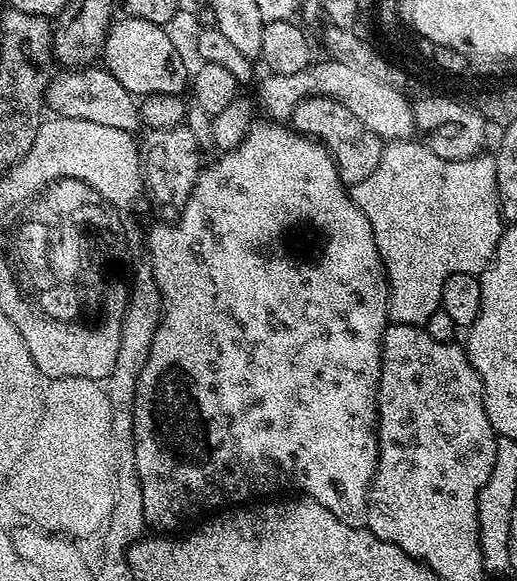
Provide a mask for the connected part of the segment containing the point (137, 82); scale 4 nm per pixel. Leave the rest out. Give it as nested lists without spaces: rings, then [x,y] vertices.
[[[122,16],[120,20],[114,20],[109,26],[109,32],[105,34],[104,68],[115,75],[119,83],[123,83],[127,92],[138,98],[152,93],[184,94],[187,89],[185,65],[181,61],[169,65],[173,61],[173,41],[165,34],[166,30],[155,23],[134,17]]]

